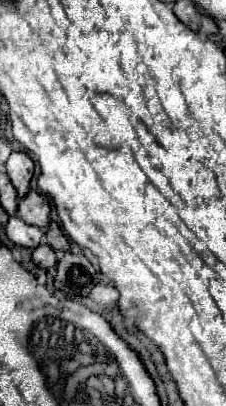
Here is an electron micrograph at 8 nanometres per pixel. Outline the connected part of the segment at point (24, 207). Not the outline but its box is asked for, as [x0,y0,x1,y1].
[17,191,51,231]

